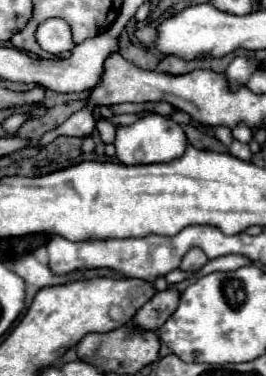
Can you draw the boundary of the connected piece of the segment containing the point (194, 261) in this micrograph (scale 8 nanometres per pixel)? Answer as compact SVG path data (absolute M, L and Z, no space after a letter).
M191 248L191 250L183 256L179 268L181 268L181 270L199 270L207 260L209 260L209 258L205 256L205 252L201 252L199 248Z

